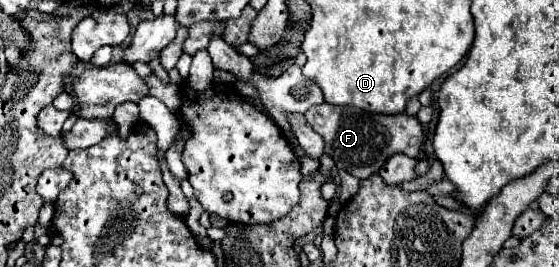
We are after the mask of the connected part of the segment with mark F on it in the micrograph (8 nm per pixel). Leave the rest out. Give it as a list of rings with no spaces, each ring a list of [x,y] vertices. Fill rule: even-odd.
[[[319,104],[305,112],[309,126],[325,140],[325,154],[333,158],[337,170],[345,170],[355,178],[367,178],[381,170],[393,154],[407,154],[419,158],[423,144],[423,128],[415,116],[401,114],[373,114],[355,106]]]

